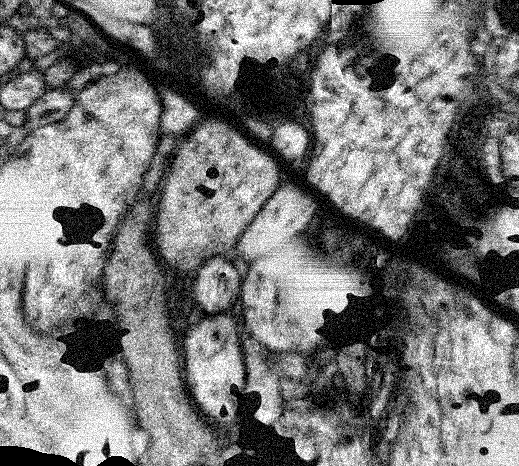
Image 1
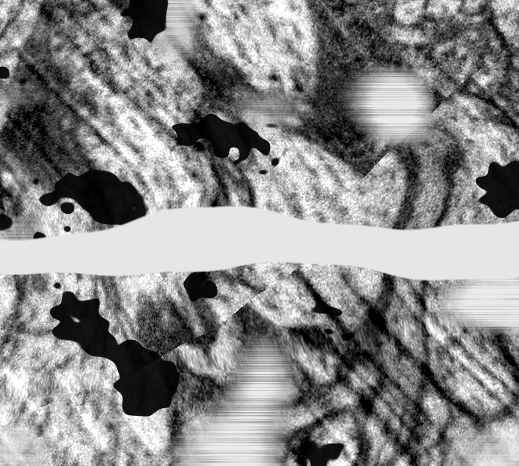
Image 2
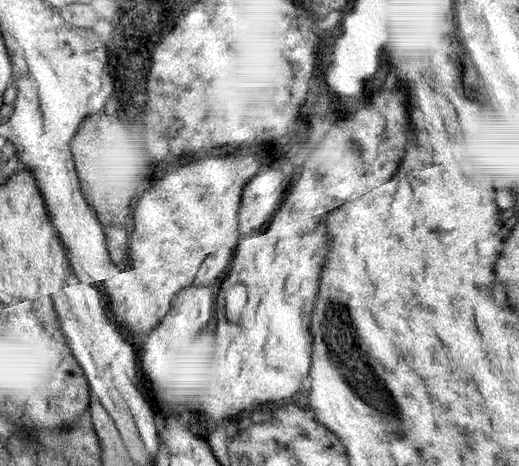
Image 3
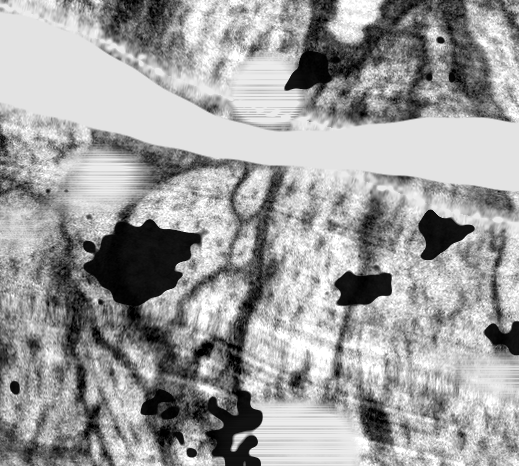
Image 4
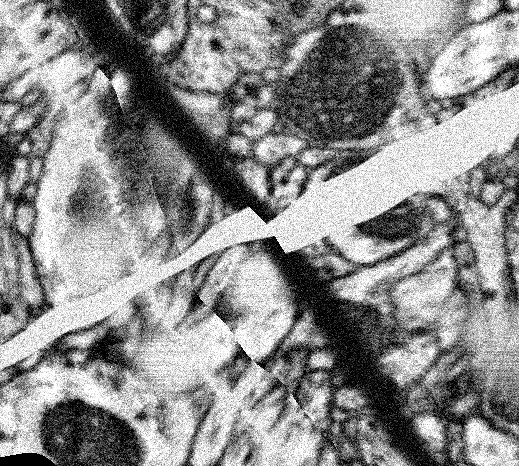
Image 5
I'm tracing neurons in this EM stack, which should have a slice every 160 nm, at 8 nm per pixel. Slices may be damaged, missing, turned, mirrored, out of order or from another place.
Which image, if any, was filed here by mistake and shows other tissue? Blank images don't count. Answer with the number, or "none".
5

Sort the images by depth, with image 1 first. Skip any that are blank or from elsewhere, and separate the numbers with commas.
1, 2, 4, 3

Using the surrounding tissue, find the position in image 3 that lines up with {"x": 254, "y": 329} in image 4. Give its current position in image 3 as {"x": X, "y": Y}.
{"x": 239, "y": 309}

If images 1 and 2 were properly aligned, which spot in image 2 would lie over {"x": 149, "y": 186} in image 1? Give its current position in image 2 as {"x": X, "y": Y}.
{"x": 413, "y": 189}

